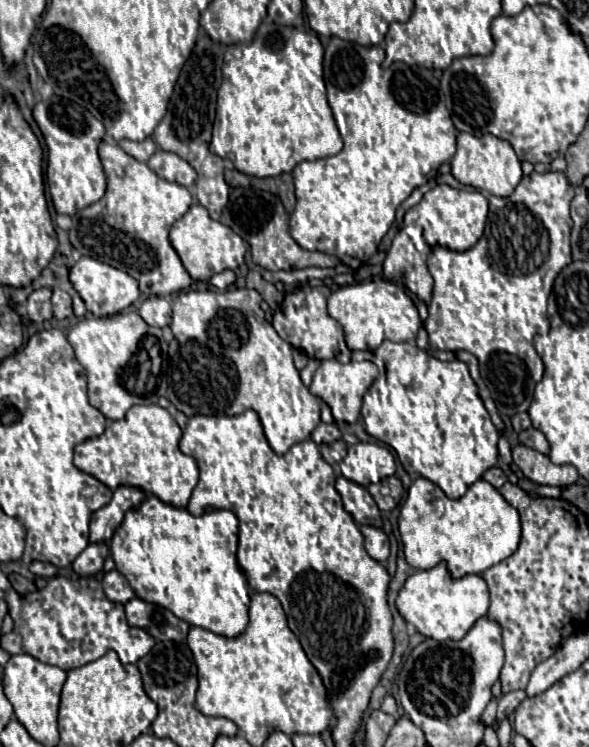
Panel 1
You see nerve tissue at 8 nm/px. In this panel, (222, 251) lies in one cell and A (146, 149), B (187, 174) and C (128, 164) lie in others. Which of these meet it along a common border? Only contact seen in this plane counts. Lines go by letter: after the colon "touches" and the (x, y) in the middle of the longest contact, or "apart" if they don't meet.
A: apart
B: apart
C: touches (175, 249)

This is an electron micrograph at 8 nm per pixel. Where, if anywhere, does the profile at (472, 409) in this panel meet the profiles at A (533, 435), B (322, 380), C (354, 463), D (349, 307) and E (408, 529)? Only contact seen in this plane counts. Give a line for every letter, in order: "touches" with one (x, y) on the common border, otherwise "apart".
A: apart
B: touches (369, 387)
C: touches (385, 444)
D: touches (392, 341)
E: touches (442, 489)

